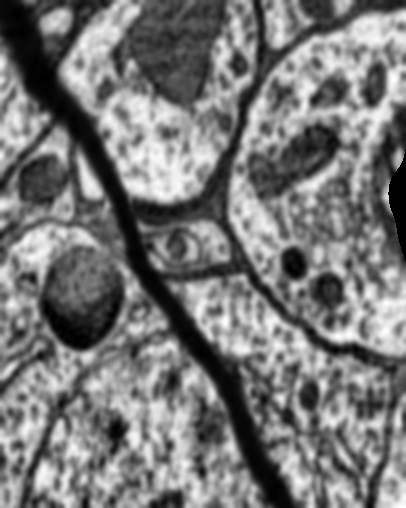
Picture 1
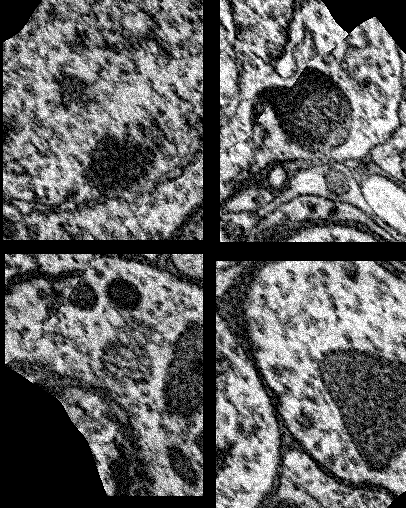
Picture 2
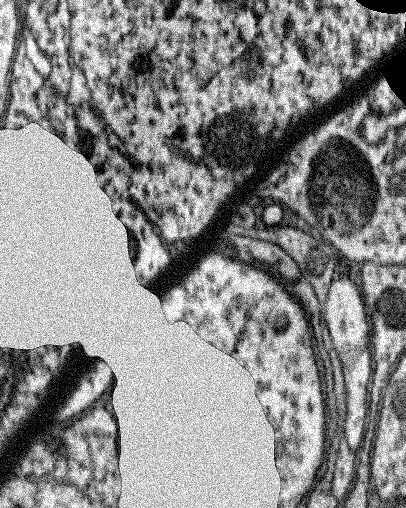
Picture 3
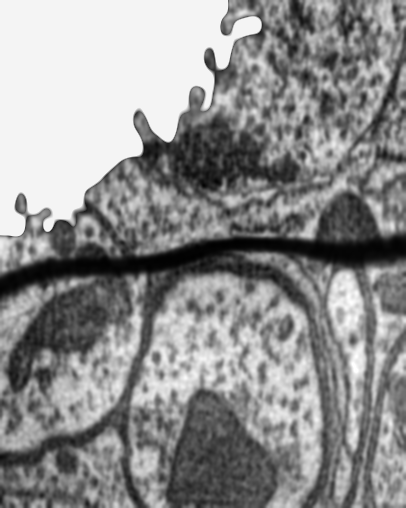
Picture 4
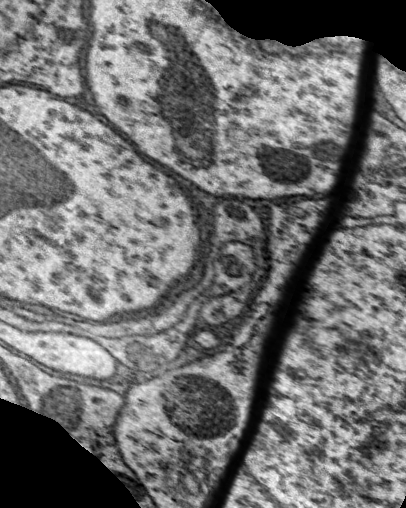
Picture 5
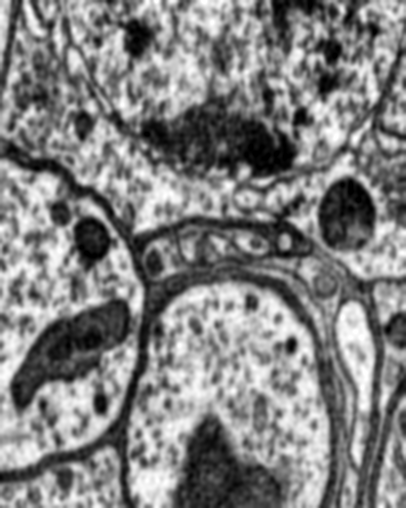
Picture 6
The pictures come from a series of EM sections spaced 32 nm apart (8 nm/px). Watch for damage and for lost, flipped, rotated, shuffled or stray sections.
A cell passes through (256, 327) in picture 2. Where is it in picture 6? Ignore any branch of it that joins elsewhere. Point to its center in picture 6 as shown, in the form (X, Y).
(229, 443)

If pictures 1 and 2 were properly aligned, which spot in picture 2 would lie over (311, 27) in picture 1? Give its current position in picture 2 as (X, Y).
(279, 490)

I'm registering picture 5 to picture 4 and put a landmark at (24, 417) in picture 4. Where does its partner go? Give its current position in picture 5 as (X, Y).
(119, 16)

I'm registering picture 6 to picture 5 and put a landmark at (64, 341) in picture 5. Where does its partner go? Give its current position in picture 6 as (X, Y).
(343, 355)

